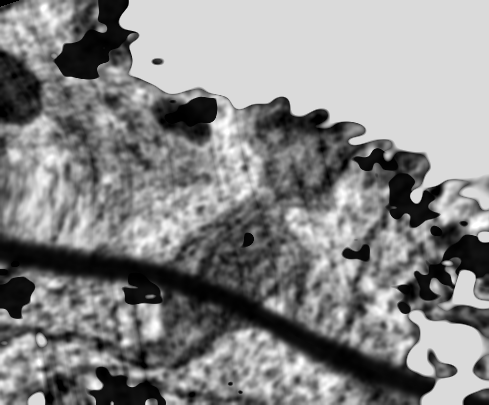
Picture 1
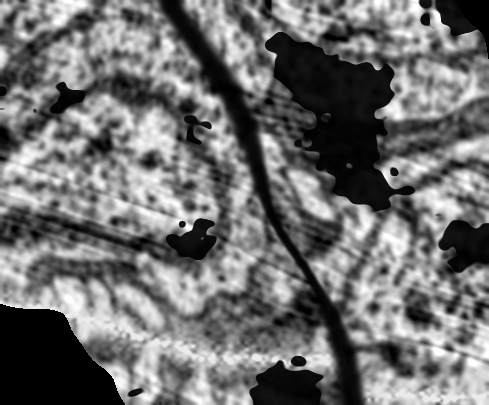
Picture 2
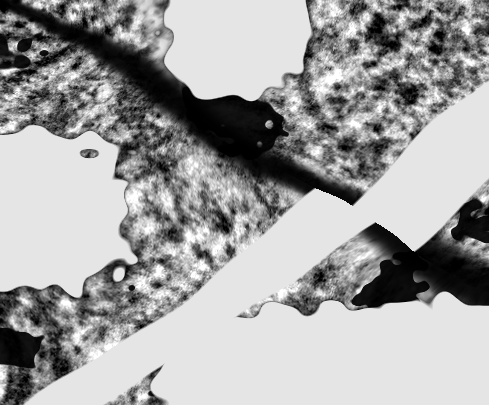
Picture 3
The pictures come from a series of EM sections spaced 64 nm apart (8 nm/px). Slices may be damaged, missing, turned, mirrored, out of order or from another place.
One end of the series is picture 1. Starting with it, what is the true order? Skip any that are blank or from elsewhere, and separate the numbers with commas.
1, 2, 3

